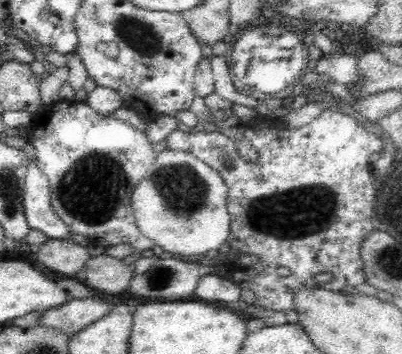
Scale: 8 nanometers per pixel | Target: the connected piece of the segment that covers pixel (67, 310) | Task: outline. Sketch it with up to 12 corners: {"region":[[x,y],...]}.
{"region":[[96,295],[43,312],[40,325],[68,336],[112,312]]}

